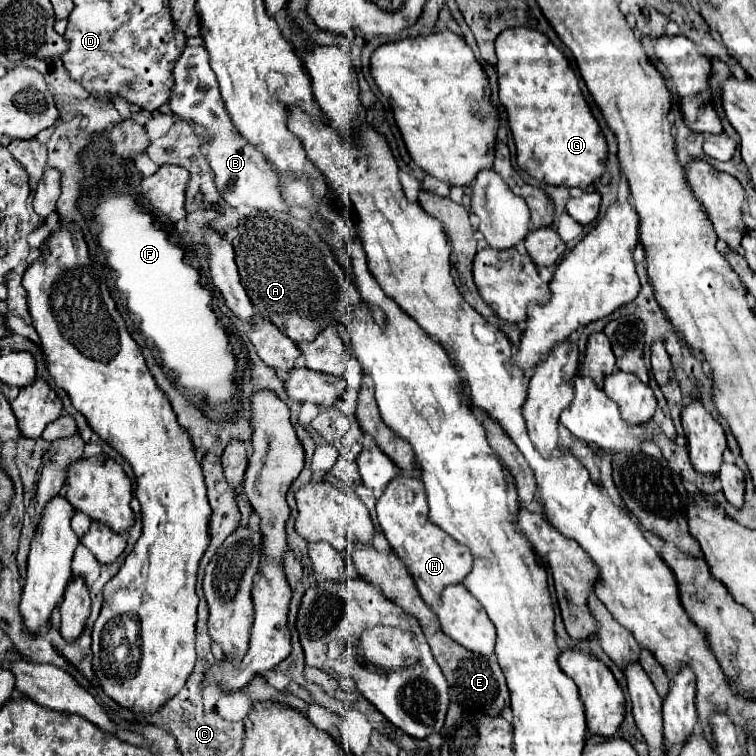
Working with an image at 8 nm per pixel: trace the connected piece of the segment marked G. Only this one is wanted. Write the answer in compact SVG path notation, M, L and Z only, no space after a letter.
M532 28L504 30L496 38L496 54L500 102L506 106L508 112L508 124L516 144L518 166L530 176L554 186L576 186L584 190L586 186L594 184L606 170L608 148L606 140L600 134L600 126L578 88L578 78L570 68L568 58L542 32Z

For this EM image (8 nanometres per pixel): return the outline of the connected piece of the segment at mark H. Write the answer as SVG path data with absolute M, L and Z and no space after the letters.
M400 474L396 476L384 490L382 498L376 502L378 524L400 556L400 560L408 566L410 574L414 576L422 600L430 608L440 606L442 590L450 584L460 584L472 570L472 554L466 546L454 542L446 532L434 526L428 520L428 506L426 506L426 492L422 480L414 474Z

